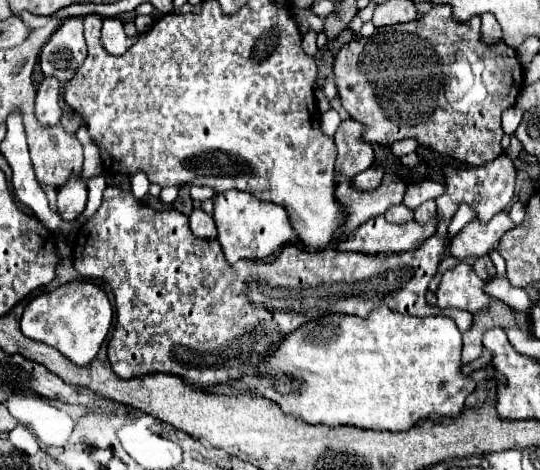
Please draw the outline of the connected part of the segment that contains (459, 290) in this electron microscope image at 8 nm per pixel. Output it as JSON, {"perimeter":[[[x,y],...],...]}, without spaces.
{"perimeter":[[[459,262],[443,274],[437,288],[437,306],[457,306],[467,312],[487,308],[489,296],[483,292],[483,284],[485,282],[479,280],[475,270],[467,262]]]}

